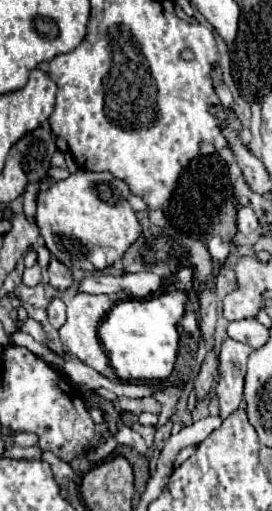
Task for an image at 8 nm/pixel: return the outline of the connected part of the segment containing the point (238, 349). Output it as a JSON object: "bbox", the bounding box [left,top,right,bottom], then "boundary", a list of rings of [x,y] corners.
{"bbox":[217,337,253,418],"boundary":[[[229,337],[219,350],[219,380],[217,380],[217,398],[219,398],[219,416],[227,418],[233,410],[239,408],[243,400],[243,380],[247,370],[247,358],[253,352],[251,346],[235,342]]]}

